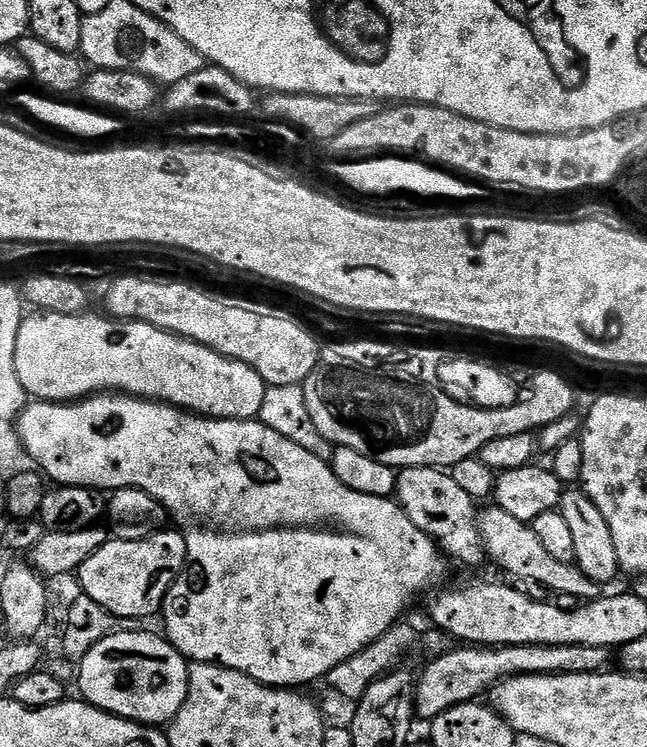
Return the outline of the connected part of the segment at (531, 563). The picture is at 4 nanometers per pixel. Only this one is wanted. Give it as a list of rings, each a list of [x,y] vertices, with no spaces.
[[[495,506],[489,508],[489,512],[481,511],[478,516],[484,554],[489,561],[493,560],[502,571],[509,572],[513,576],[511,577],[513,581],[529,580],[530,583],[537,584],[538,587],[545,588],[548,592],[553,592],[557,597],[570,594],[580,602],[600,599],[601,585],[586,578],[586,574],[582,574],[582,570],[575,564],[555,561],[542,547],[542,542],[535,536],[530,524],[518,522],[518,518],[506,514],[506,510],[501,508]]]

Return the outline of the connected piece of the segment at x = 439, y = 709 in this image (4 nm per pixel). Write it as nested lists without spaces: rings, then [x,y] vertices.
[[[460,646],[446,654],[429,659],[424,677],[414,688],[414,712],[424,722],[431,722],[446,710],[459,704],[473,703],[483,694],[491,693],[501,680],[512,676],[565,676],[586,674],[607,669],[609,649],[598,646]]]

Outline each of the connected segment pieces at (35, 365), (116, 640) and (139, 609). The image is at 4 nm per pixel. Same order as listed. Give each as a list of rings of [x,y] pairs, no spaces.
[[[39,310],[25,315],[22,330],[18,330],[14,366],[18,366],[18,378],[22,378],[22,386],[26,386],[29,397],[40,402],[75,402],[97,394],[123,394],[171,404],[213,420],[255,420],[259,417],[266,385],[250,366],[140,320],[92,315],[71,316]]]
[[[148,630],[114,631],[97,642],[78,663],[81,692],[79,695],[92,708],[101,708],[104,712],[120,716],[124,720],[133,720],[135,724],[167,726],[172,723],[178,710],[182,710],[182,702],[186,702],[188,666],[189,661],[185,653],[177,650],[173,644],[169,644],[163,635],[151,636]]]
[[[178,530],[168,531],[155,532],[153,536],[145,540],[109,539],[108,543],[102,546],[102,550],[98,550],[92,557],[86,558],[86,562],[80,567],[78,577],[83,595],[92,598],[110,615],[122,619],[136,619],[144,622],[148,620],[147,616],[152,616],[155,612],[157,615],[164,607],[166,594],[172,589],[173,582],[178,579],[184,563],[188,561],[184,535]]]

